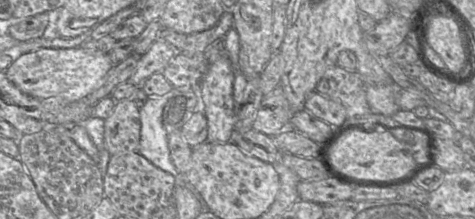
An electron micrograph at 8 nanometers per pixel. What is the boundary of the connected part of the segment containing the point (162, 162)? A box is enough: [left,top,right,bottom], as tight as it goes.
[138,94,181,176]

